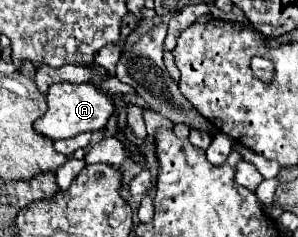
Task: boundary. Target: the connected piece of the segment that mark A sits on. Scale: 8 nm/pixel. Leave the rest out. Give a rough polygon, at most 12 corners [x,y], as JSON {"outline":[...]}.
{"outline":[[93,82],[51,84],[35,130],[51,140],[103,130],[115,114]]}

